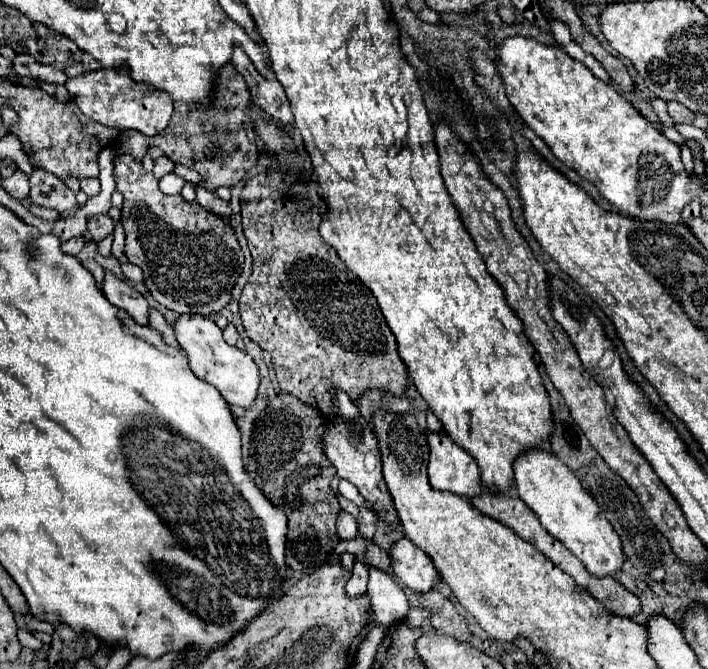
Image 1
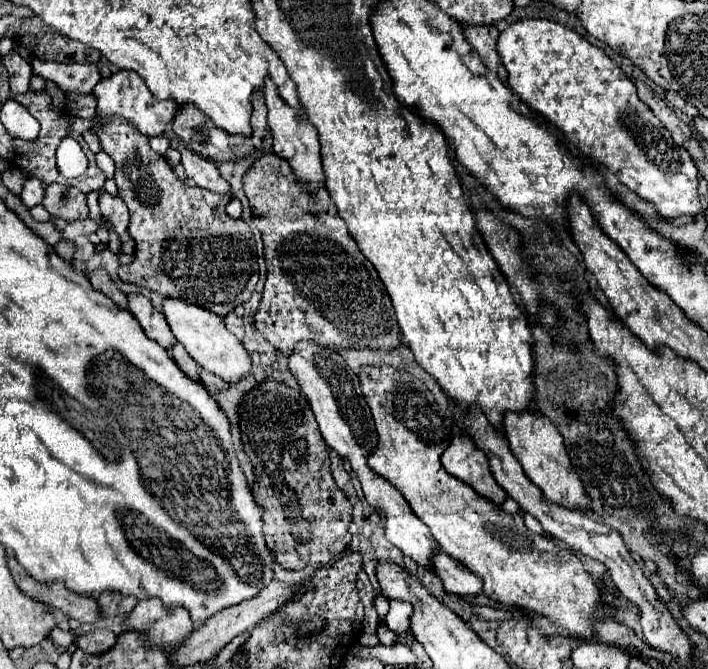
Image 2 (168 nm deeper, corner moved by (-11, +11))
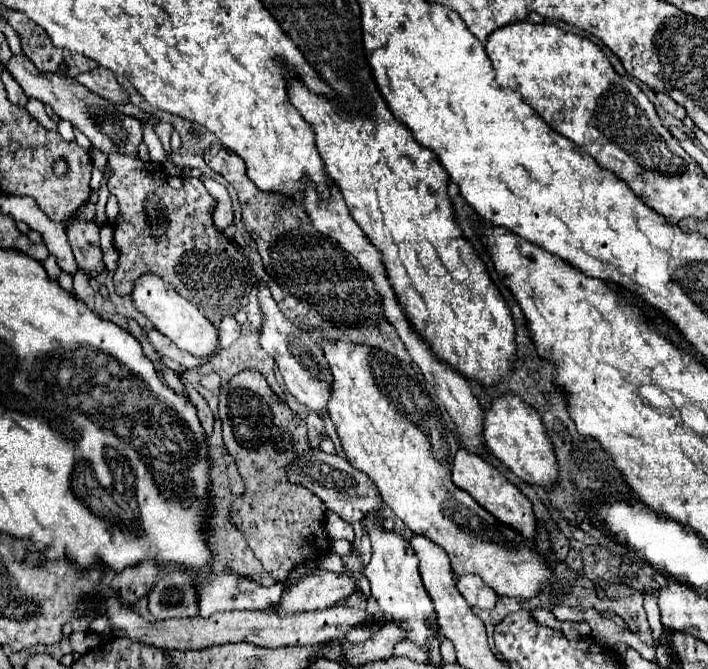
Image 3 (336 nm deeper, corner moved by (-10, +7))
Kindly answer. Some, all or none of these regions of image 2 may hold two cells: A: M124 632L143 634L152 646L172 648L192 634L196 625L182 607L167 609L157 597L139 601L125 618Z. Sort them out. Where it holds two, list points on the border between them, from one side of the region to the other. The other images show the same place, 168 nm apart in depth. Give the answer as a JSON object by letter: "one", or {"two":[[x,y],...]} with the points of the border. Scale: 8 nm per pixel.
{"A":"one"}

